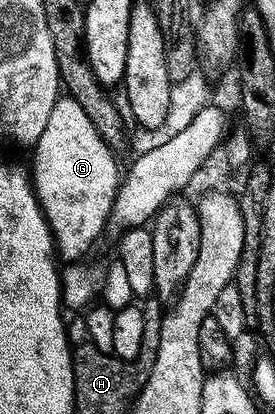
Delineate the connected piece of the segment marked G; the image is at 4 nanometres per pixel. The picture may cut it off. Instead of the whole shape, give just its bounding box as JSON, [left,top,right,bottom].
[32,97,120,261]

